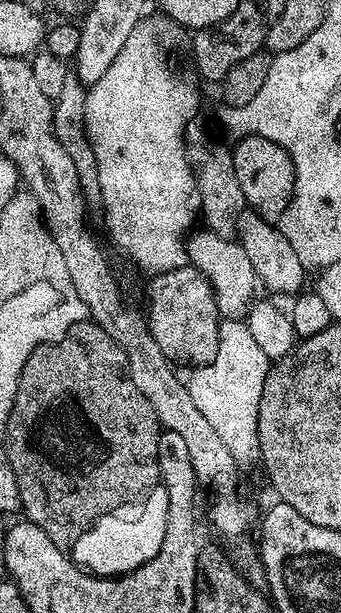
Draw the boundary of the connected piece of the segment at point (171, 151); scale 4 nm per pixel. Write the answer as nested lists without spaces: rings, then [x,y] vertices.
[[[147,24],[136,26],[134,32],[130,32],[130,40],[122,44],[122,52],[114,56],[114,64],[106,68],[102,80],[86,90],[84,126],[88,129],[88,138],[98,160],[104,226],[113,244],[126,257],[133,258],[142,269],[149,270],[148,274],[152,276],[185,265],[186,239],[197,225],[195,222],[198,222],[200,193],[186,149],[186,131],[190,126],[188,117],[195,110],[195,88],[183,82],[168,67],[164,46],[155,28]]]

